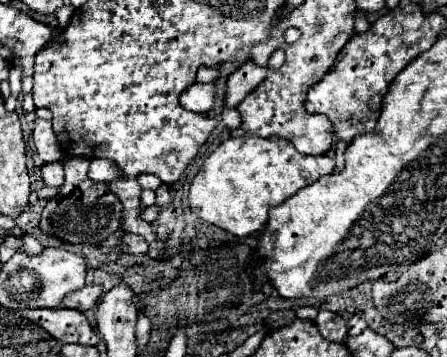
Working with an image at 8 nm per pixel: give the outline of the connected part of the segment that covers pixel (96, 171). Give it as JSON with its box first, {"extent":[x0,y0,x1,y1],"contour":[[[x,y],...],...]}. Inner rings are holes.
{"extent":[87,160,117,182],"contour":[[[91,160],[87,174],[93,182],[109,182],[113,176],[117,176],[117,166],[109,164],[107,160]]]}

